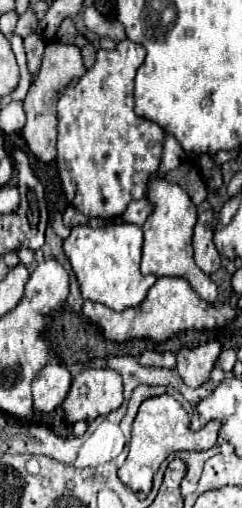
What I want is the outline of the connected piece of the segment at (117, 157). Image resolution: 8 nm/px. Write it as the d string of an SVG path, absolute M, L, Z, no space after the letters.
M131 39L119 41L111 51L99 49L95 65L73 87L65 87L57 101L57 169L61 185L67 201L89 217L119 217L131 201L146 195L149 177L161 163L165 133L157 123L137 117L134 111L134 81L143 59L145 49Z

